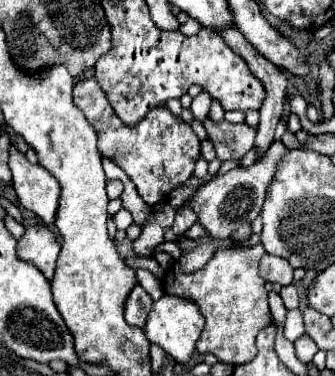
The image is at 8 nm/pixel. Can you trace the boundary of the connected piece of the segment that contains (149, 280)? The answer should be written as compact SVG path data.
M136 267L134 269L136 271L136 279L138 279L138 283L150 293L150 297L154 299L154 301L158 301L162 295L164 295L164 291L162 291L162 283L160 281L156 281L146 269L140 269L140 267Z

